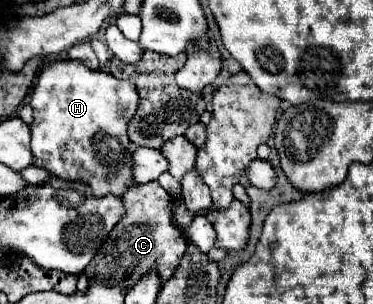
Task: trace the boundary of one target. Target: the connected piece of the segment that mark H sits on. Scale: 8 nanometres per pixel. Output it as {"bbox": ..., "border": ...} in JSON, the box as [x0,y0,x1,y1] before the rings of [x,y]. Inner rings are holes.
{"bbox":[30,61,138,197],"border":[[[56,61],[42,69],[30,105],[34,109],[30,131],[36,167],[60,179],[90,185],[94,197],[108,193],[122,197],[134,185],[134,145],[128,139],[128,121],[138,107],[138,91],[130,81],[92,71],[80,61]]]}

